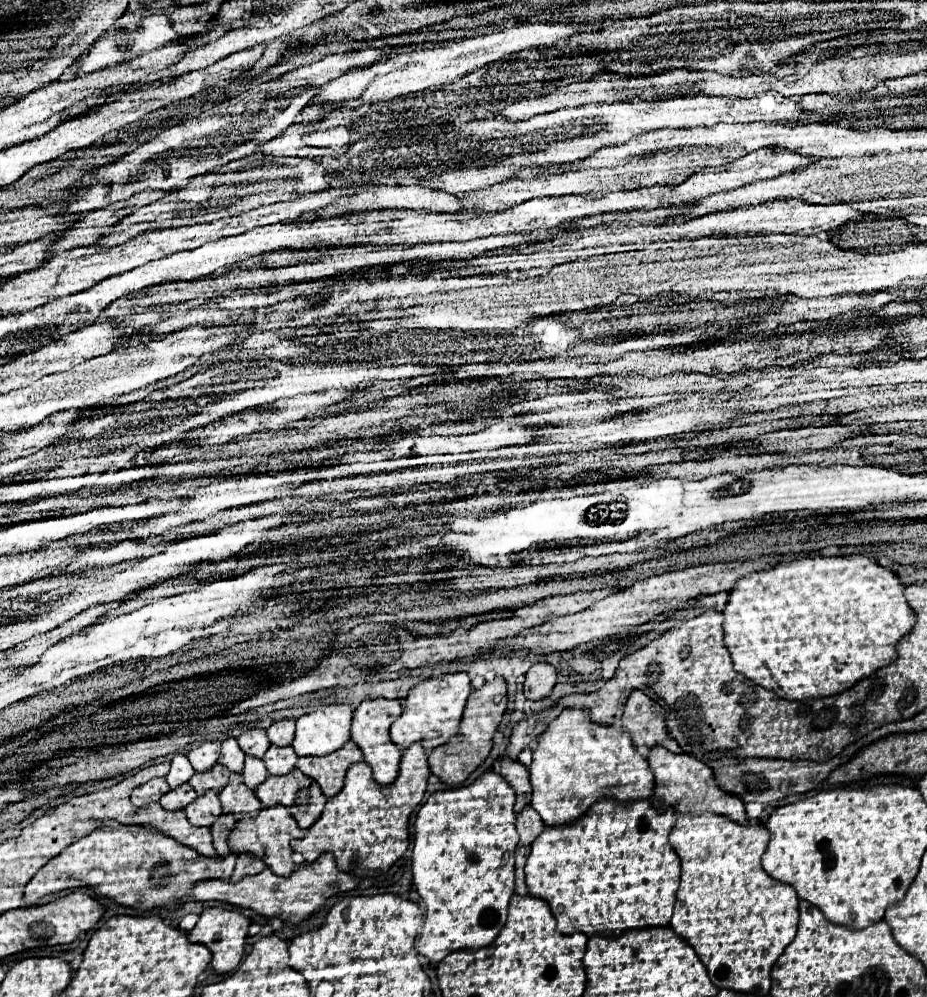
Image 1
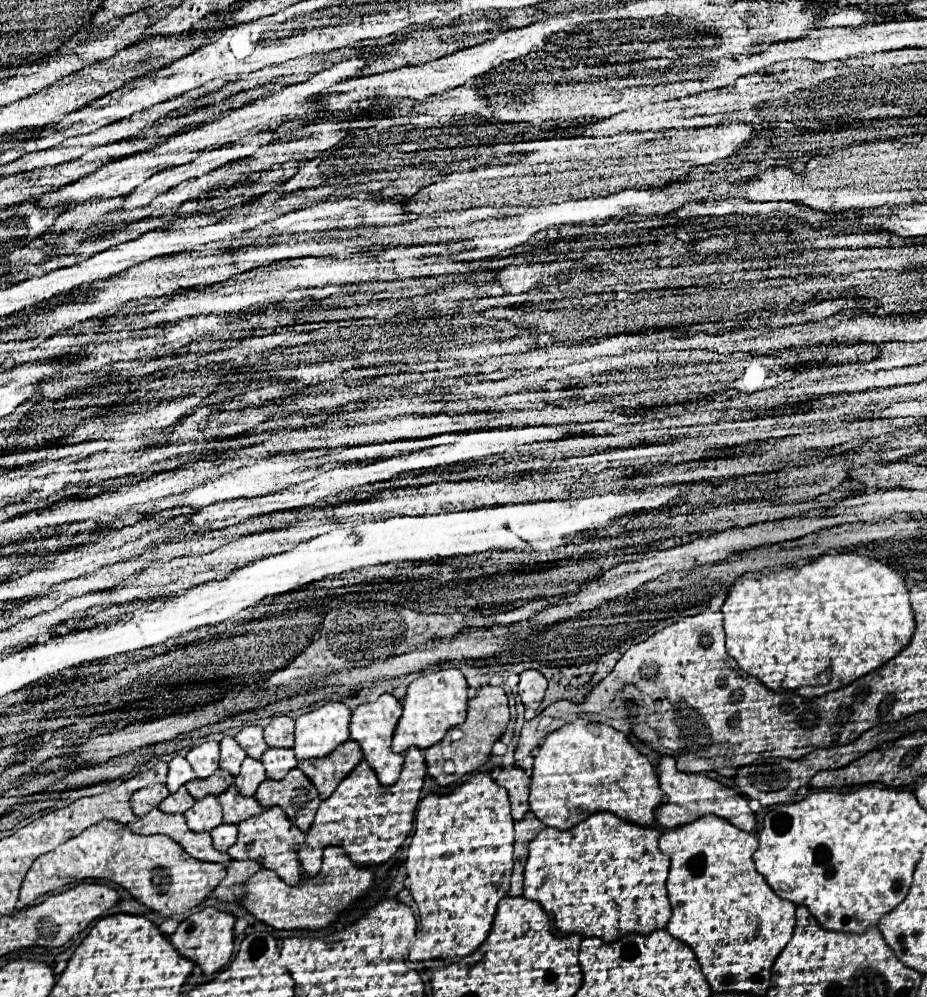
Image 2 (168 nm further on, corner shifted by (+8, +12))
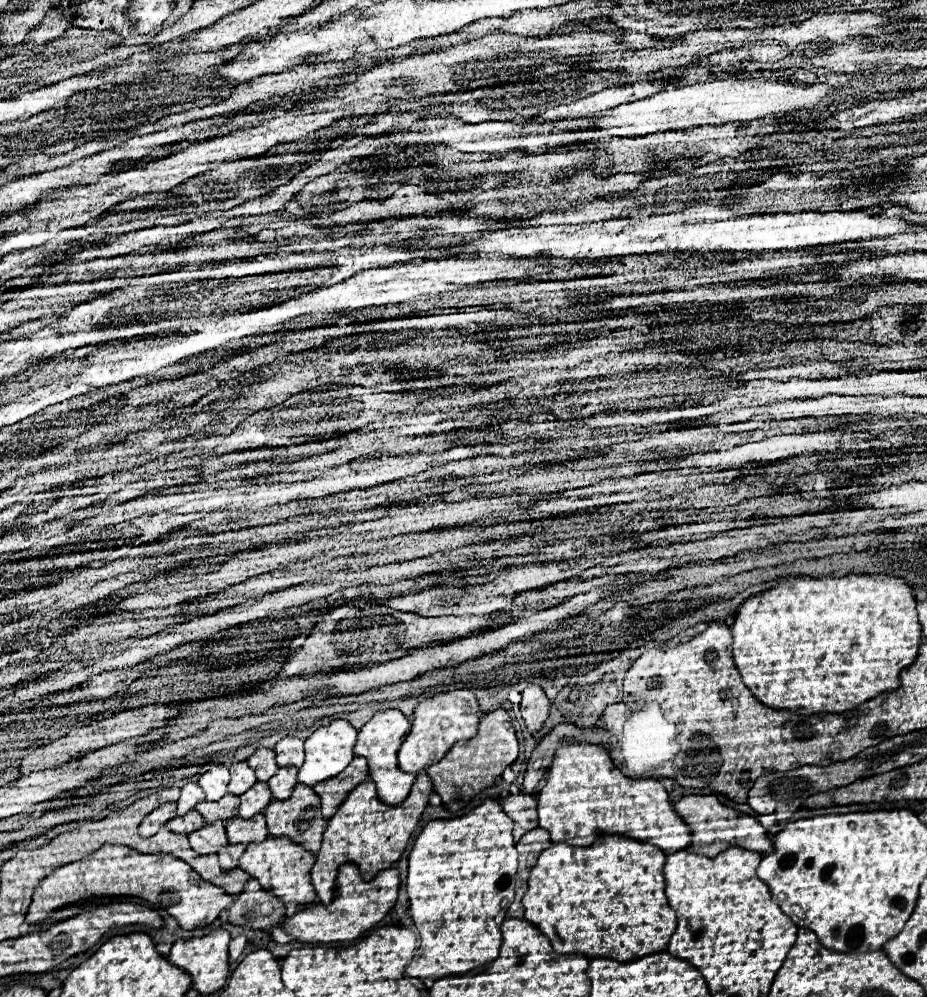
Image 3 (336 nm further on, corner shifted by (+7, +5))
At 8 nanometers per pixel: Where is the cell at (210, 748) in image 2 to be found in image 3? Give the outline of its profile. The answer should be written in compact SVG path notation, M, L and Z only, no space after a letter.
M209 764L207 770L199 776L199 786L205 790L207 800L217 802L227 794L229 768L225 764Z

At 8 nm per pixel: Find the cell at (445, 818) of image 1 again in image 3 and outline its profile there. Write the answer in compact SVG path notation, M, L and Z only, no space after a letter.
M485 800L479 808L461 818L431 820L421 830L409 854L409 874L405 884L409 894L409 912L419 930L415 932L417 950L411 964L405 968L405 976L419 980L461 976L499 956L503 940L501 924L507 916L509 904L513 902L517 874L517 850L511 832L513 824L497 800Z

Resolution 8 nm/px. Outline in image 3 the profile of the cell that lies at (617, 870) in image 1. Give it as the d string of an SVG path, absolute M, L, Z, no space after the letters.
M601 836L597 838L597 842L589 848L575 848L575 846L569 846L565 842L561 844L551 844L537 860L535 868L531 870L529 874L529 882L527 882L527 892L523 896L523 906L525 906L525 920L531 922L533 926L537 926L551 942L553 950L557 954L581 954L581 956L587 956L587 958L613 958L617 962L629 962L629 960L637 960L637 958L643 958L643 956L649 956L649 954L657 954L657 952L663 952L677 928L677 916L675 912L671 910L667 898L665 898L665 878L663 878L663 866L665 866L665 854L655 848L655 846L649 846L649 844L641 844L637 848L637 842L635 840L627 840L627 842L633 842L635 848L631 848L631 844L625 846L625 840L623 836Z

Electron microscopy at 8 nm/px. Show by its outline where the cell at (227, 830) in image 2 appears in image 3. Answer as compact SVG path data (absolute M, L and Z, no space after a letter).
M229 844L227 848L223 848L223 852L219 852L221 870L223 872L229 872L229 870L237 868L239 858L243 856L243 852L245 852L245 846L241 846L241 844Z

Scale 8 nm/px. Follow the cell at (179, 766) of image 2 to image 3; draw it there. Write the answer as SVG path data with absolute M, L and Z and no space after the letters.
M189 782L181 788L181 798L177 802L177 812L179 816L185 816L189 810L193 810L199 802L205 800L205 792L195 784L195 782Z

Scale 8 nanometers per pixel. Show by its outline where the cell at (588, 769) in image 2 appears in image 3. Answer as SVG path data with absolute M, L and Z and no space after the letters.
M561 744L553 766L547 772L543 790L537 796L539 826L551 834L551 842L567 842L569 846L591 846L603 834L619 834L631 840L649 842L665 854L685 850L691 844L691 830L673 810L673 802L659 780L633 780L621 774L603 746L595 744Z

